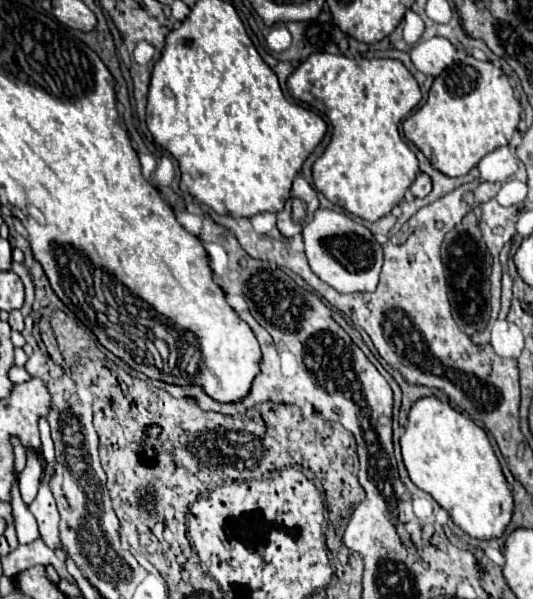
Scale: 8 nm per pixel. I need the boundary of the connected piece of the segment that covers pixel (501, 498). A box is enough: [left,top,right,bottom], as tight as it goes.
[400,396,512,540]

